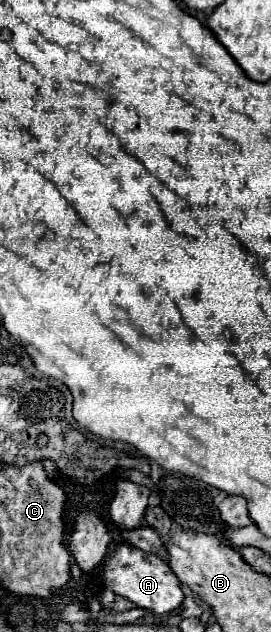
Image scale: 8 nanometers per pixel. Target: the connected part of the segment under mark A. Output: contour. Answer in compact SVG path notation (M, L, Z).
M128 543L118 545L104 559L104 587L114 595L120 595L142 609L150 609L152 613L168 613L176 609L184 601L184 593L180 591L180 581L172 573L170 565L152 553L144 553L142 549L130 546Z

